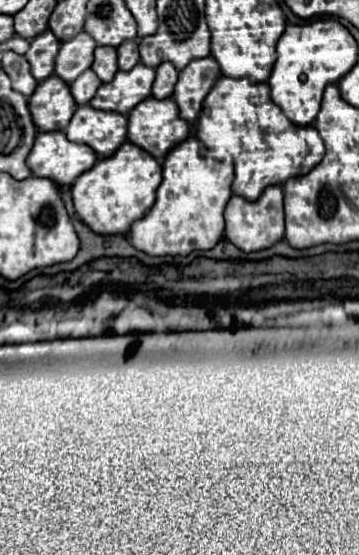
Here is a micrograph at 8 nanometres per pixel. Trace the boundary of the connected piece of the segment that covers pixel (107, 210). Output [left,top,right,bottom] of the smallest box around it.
[72,142,160,234]

